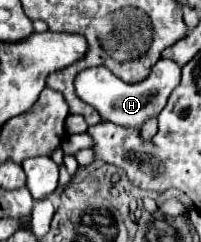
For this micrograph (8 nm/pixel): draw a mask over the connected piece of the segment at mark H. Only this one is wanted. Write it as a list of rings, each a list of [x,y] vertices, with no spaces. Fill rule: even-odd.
[[[160,58],[150,76],[144,78],[142,82],[136,84],[126,84],[124,80],[120,80],[118,76],[114,76],[108,68],[86,68],[82,72],[78,72],[74,86],[76,86],[76,94],[90,106],[94,106],[102,120],[108,120],[112,124],[118,126],[126,126],[126,128],[134,128],[134,130],[142,130],[142,126],[150,120],[150,118],[158,118],[158,114],[162,112],[162,108],[166,106],[168,96],[172,94],[172,90],[180,84],[180,66],[172,60],[164,60]]]

